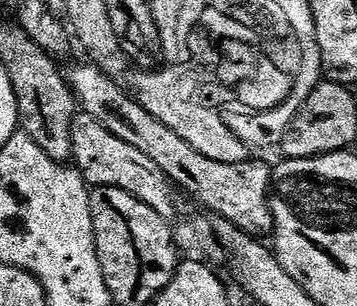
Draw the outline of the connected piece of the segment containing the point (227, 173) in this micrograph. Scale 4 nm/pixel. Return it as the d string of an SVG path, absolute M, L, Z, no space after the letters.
M92 64L76 66L68 73L68 80L81 112L92 115L92 119L104 123L112 135L124 139L124 143L132 143L136 151L148 155L148 159L152 159L152 163L164 171L171 185L195 197L204 208L215 213L215 218L232 223L251 237L266 239L273 234L274 216L268 200L272 189L272 169L269 164L266 166L255 159L240 163L216 163L216 159L204 159L196 147L184 143L176 131L168 131L168 127L164 127L160 119L148 115L148 111L144 111L142 104L127 90L126 94L119 82L104 75Z

